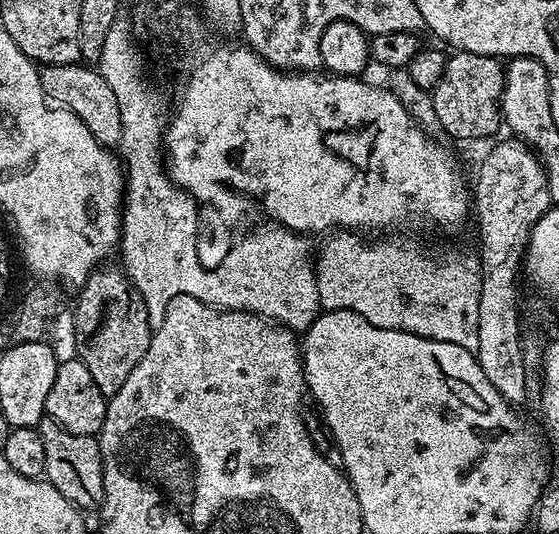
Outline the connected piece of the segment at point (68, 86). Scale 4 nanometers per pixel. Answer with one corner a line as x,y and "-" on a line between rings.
83,62
78,63
50,63
39,68
42,89
48,95
53,104
61,107
69,107
90,129
90,133
100,142
101,147
109,149
115,148
122,137
122,113
118,110
118,97
114,97
114,89
106,85
106,81
100,75
95,66
85,65

